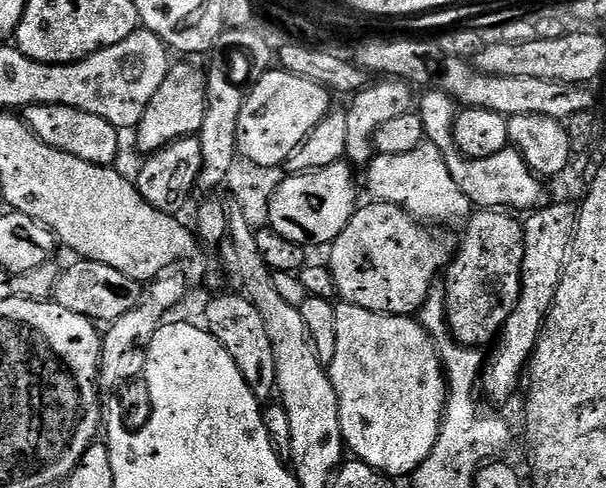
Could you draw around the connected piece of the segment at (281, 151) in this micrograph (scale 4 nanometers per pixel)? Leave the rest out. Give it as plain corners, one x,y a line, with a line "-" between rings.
270,69
265,75
256,77
254,83
253,88
248,88
243,109
239,112
237,149
241,157
259,166
280,167
288,164
290,155
301,148
311,129
315,129
315,125
329,114
331,93
323,85
315,85
315,81
307,81
307,77
295,77
295,73
287,73
284,69

